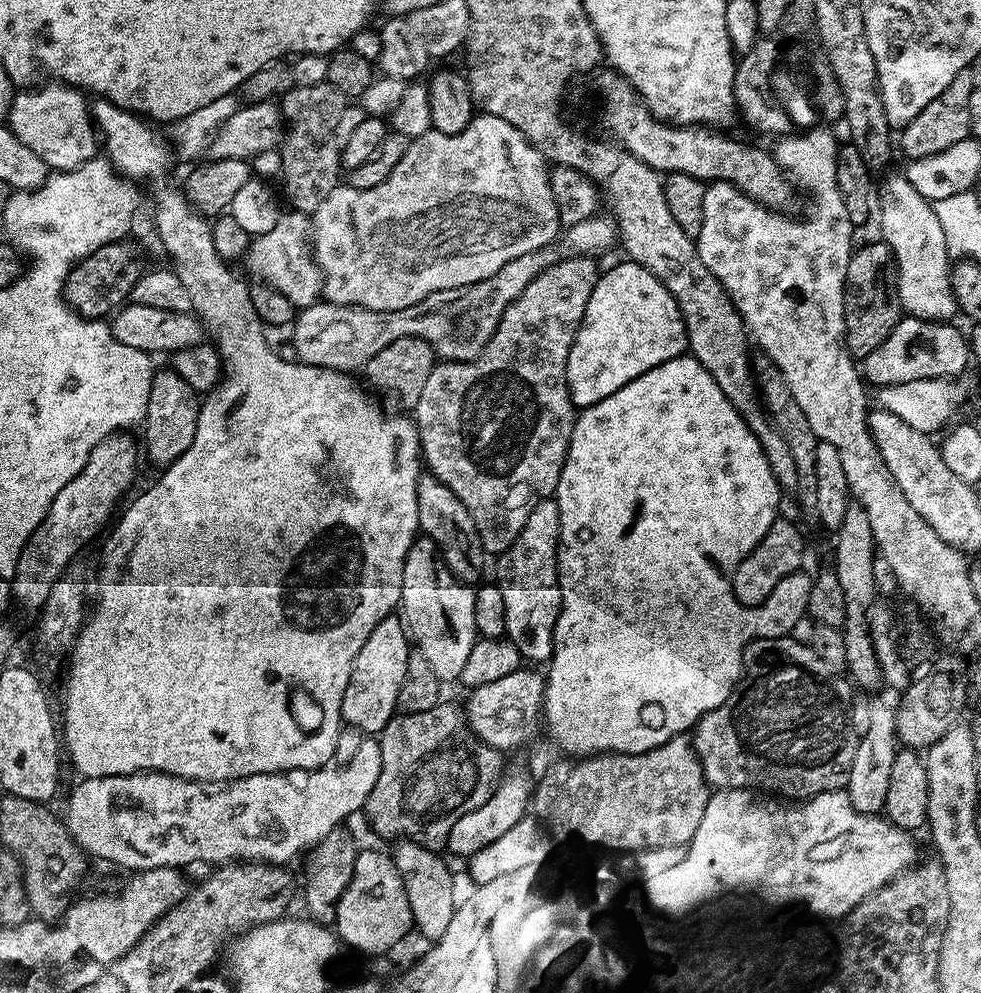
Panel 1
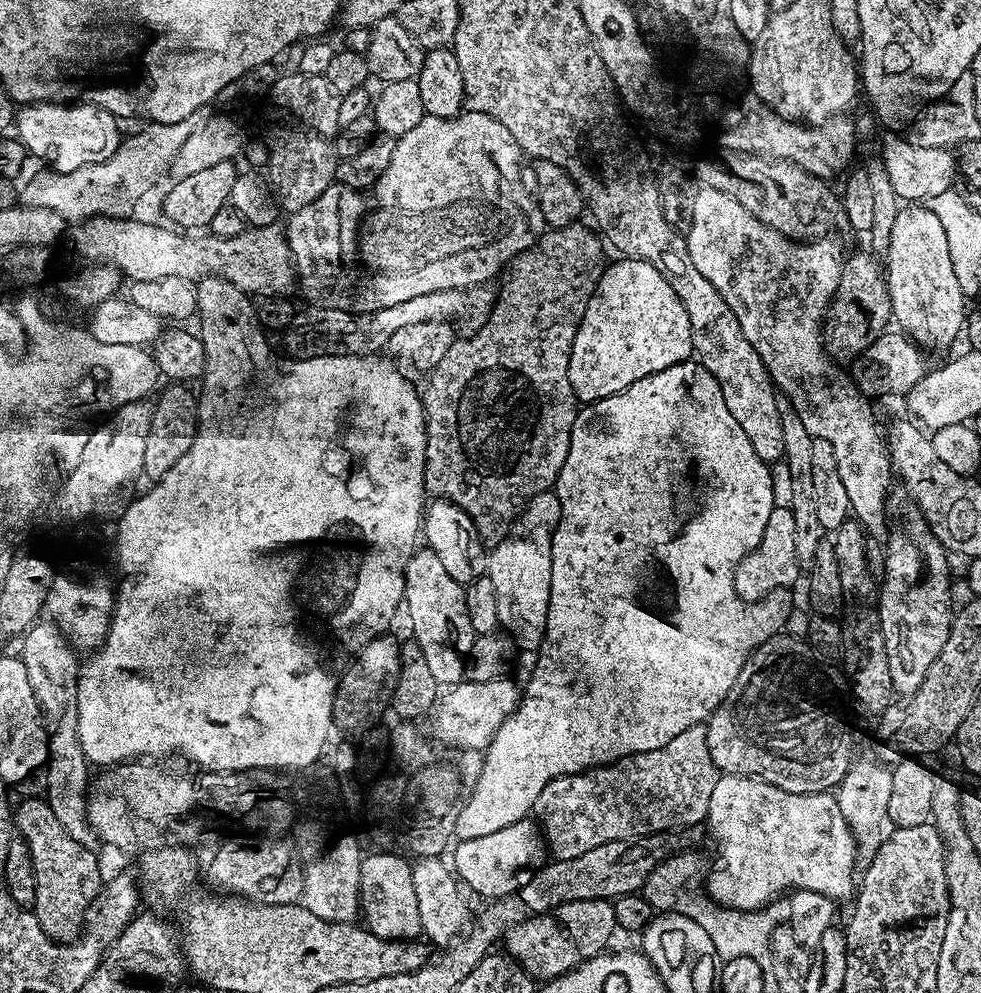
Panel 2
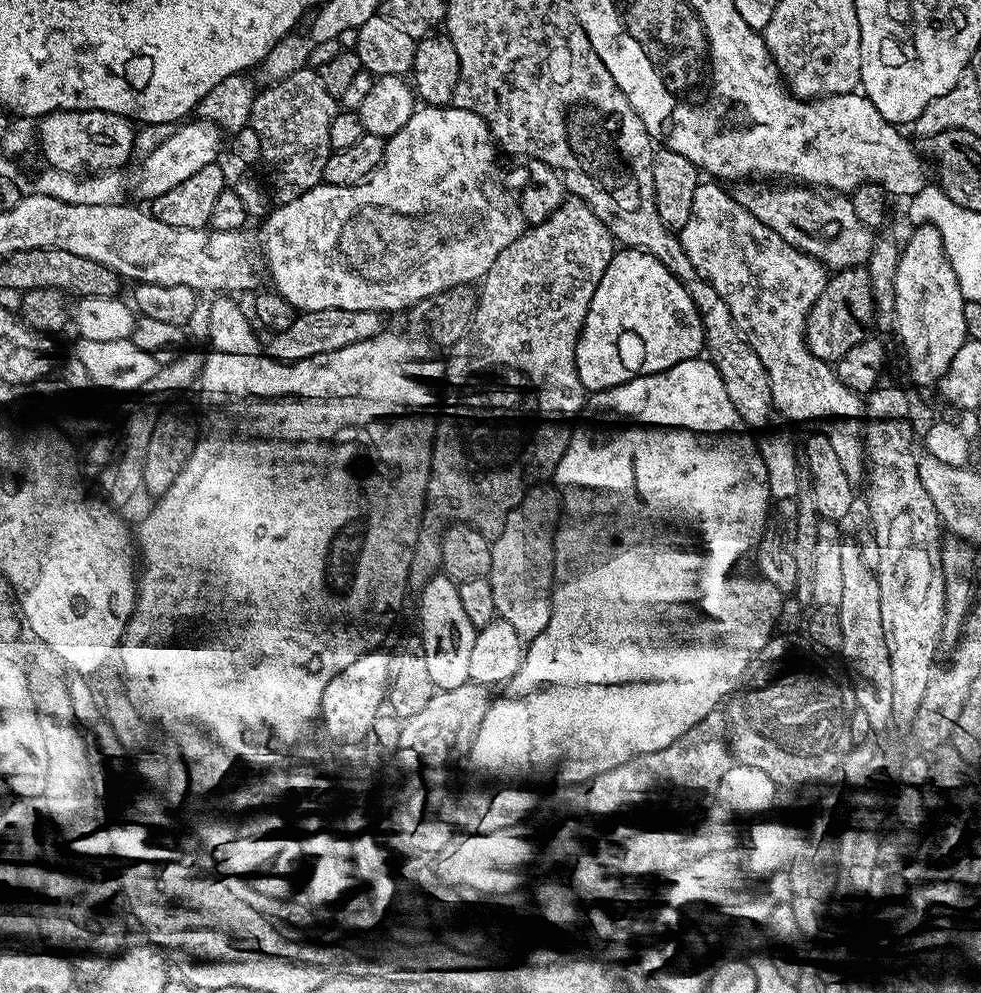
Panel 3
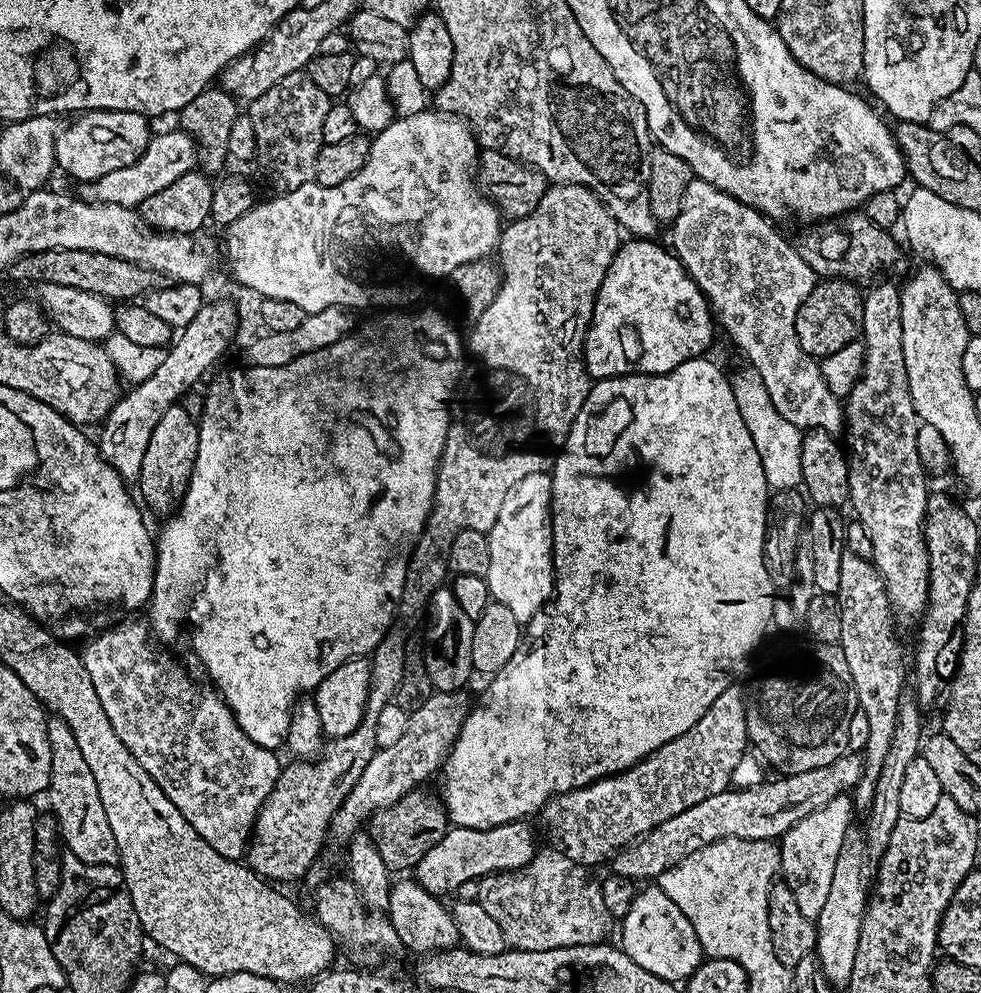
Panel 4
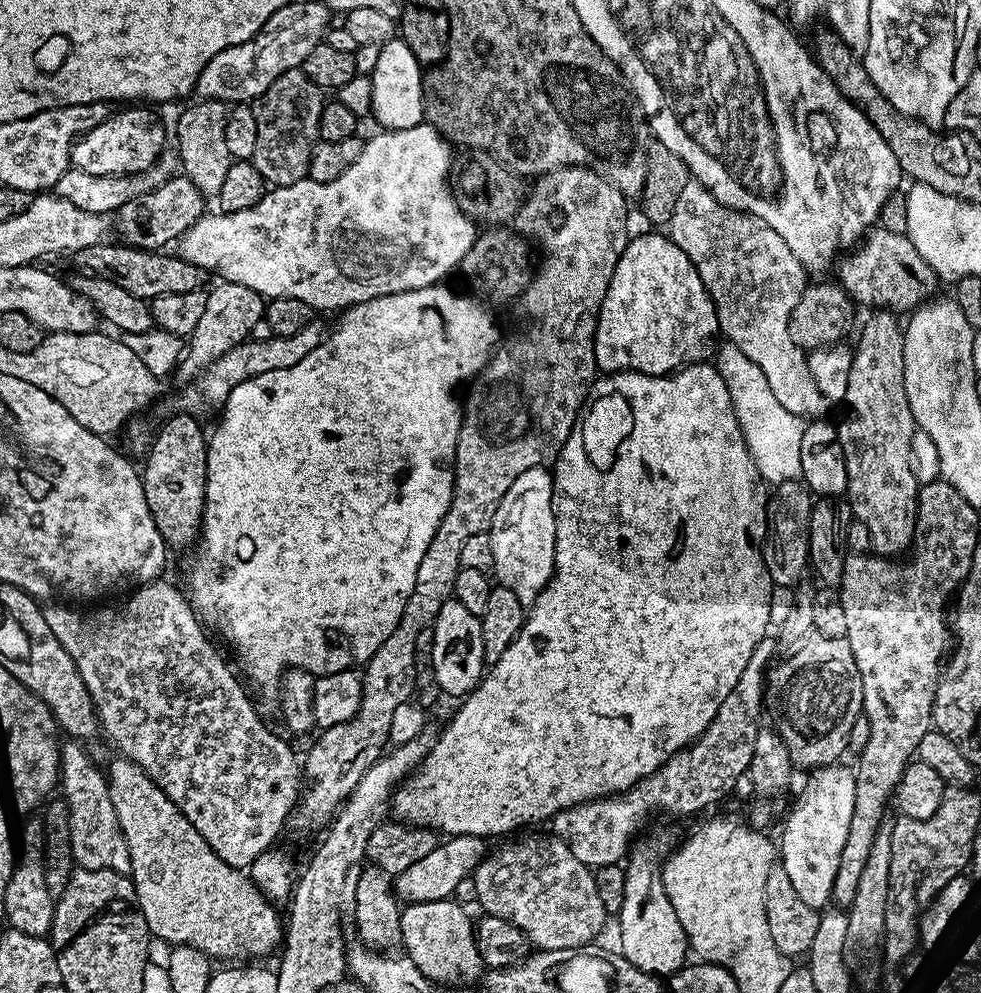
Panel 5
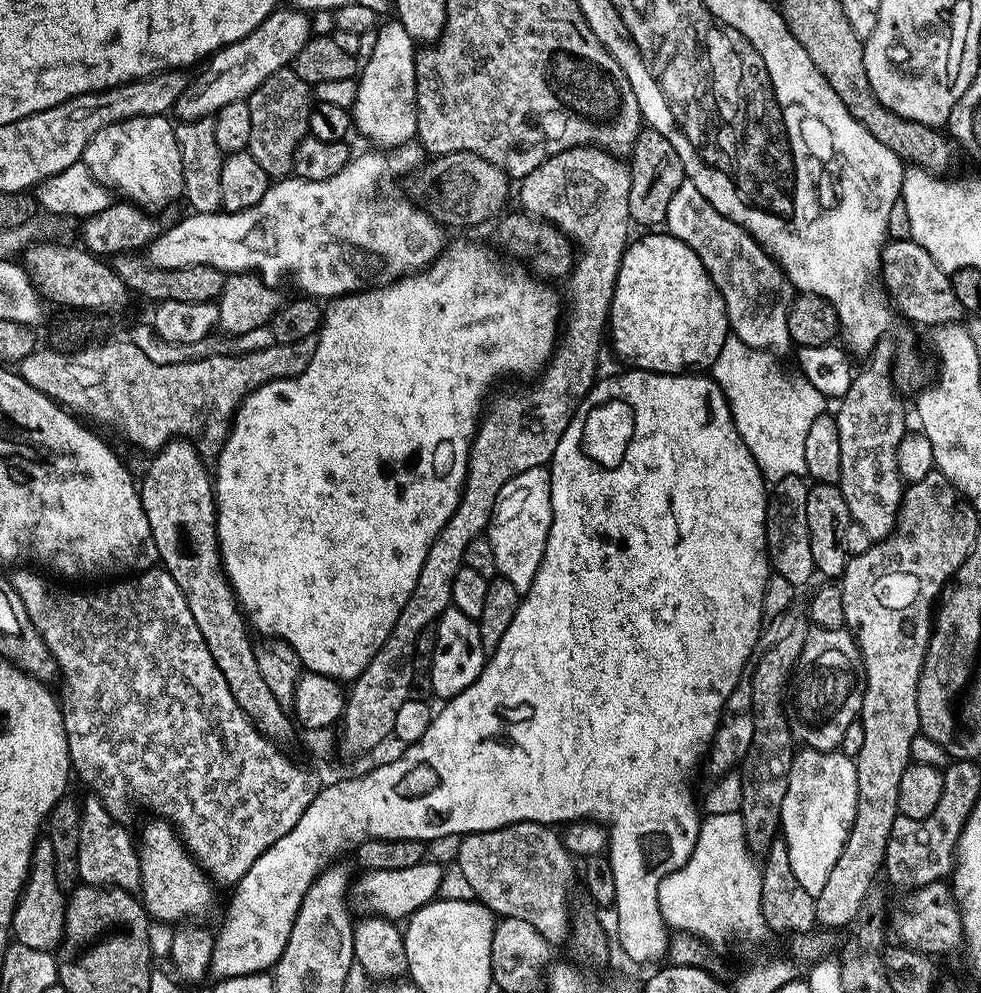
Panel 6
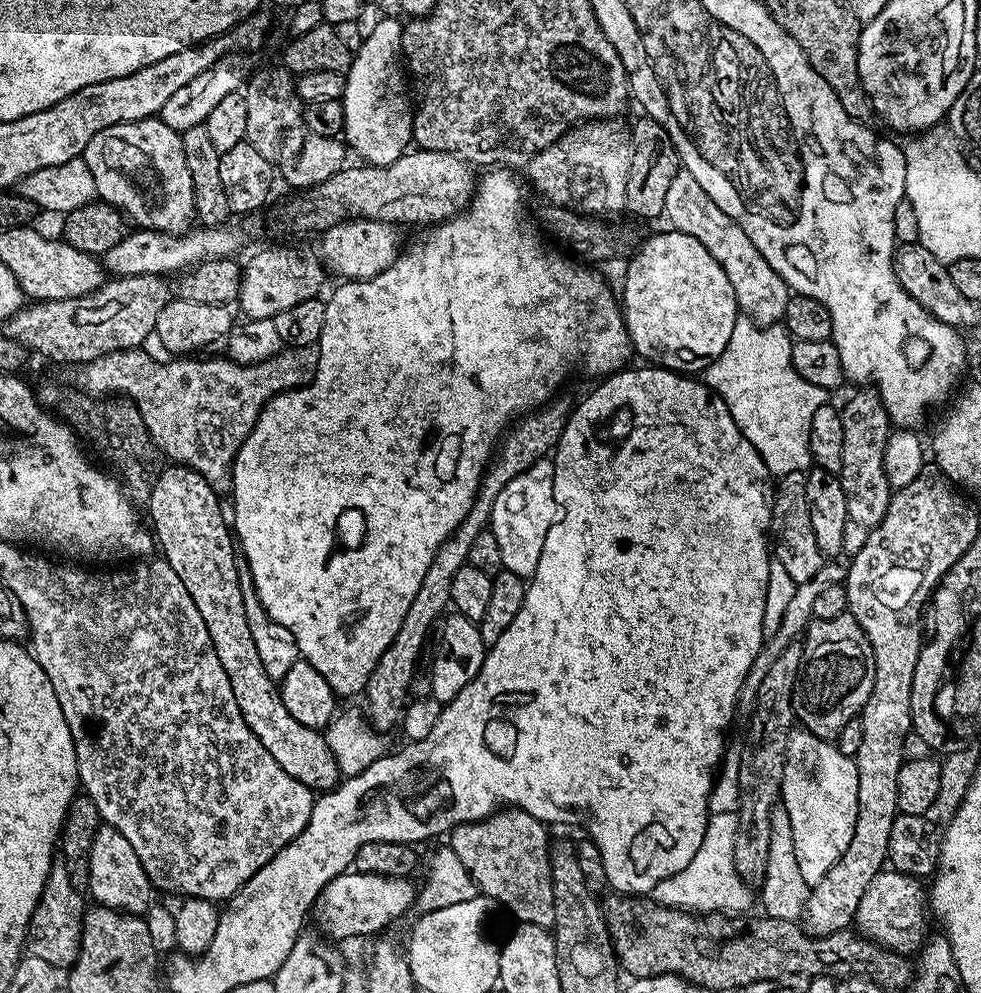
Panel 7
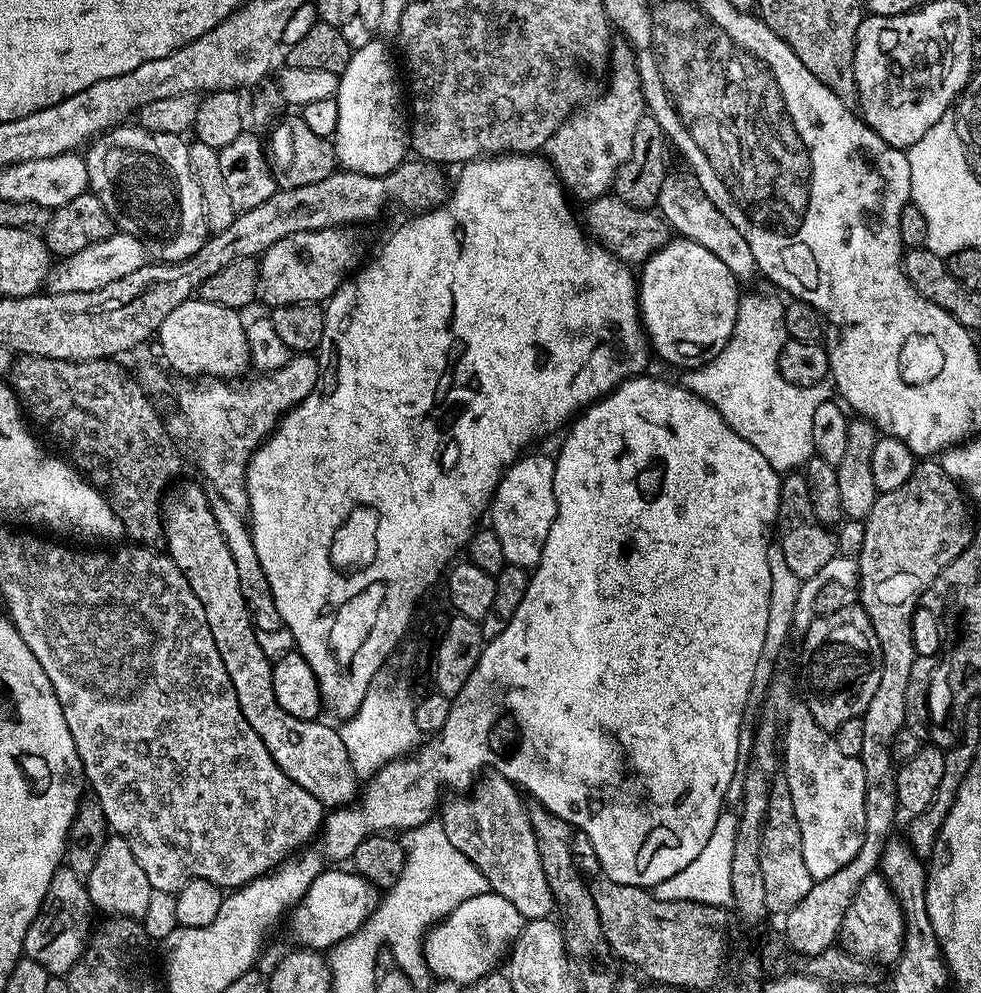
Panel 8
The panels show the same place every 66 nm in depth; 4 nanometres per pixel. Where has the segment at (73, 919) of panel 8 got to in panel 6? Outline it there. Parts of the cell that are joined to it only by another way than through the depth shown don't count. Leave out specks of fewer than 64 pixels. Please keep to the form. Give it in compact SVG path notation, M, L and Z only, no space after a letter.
M46 838L37 839L36 849L32 851L32 869L28 871L28 881L20 892L20 900L12 915L12 936L15 943L43 952L60 948L64 938L65 903L65 889L56 885L54 846L50 846Z

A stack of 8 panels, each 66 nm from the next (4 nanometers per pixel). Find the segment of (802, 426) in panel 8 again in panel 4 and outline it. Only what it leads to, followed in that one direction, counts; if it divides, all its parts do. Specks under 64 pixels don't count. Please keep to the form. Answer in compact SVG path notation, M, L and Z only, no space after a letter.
M744 366L737 376L731 377L734 398L738 402L738 410L754 438L754 446L762 458L762 470L766 474L766 482L772 490L796 490L802 484L802 430L794 426L794 422L786 422L782 414L770 402L770 394L762 382L762 378L751 366Z

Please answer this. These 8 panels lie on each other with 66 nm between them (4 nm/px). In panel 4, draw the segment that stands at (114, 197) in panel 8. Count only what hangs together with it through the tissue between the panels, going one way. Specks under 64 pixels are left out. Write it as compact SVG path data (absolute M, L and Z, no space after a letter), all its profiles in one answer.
M86 112L75 117L68 129L56 138L56 166L76 182L97 180L110 170L122 170L124 164L135 164L150 139L149 117L137 112Z

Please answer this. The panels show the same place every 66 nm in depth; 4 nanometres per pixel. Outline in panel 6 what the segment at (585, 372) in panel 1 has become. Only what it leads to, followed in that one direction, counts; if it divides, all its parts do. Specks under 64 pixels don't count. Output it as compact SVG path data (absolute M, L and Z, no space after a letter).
M664 230L649 231L641 240L633 239L625 248L616 275L612 304L608 307L606 332L610 340L612 336L613 350L633 360L637 369L673 374L711 369L730 335L724 299L702 264L702 258L698 258L686 242Z

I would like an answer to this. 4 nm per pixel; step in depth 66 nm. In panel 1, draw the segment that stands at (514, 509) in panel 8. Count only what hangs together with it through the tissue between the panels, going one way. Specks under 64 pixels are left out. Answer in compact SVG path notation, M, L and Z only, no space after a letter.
M549 498L538 502L538 506L534 506L534 510L530 510L530 518L526 518L526 526L522 526L522 534L518 534L518 538L505 552L499 557L500 560L500 577L498 583L502 590L502 599L506 601L506 636L507 639L514 642L514 646L518 646L521 657L528 662L536 662L532 660L551 661L552 647L554 646L554 630L558 622L558 614L560 613L560 570L556 566L556 555L560 549L560 511L556 505L555 499Z

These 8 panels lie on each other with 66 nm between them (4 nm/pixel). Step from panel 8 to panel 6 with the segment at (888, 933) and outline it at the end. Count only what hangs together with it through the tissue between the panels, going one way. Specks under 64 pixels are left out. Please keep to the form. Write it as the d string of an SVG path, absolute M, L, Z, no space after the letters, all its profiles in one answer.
M935 880L925 888L914 888L900 904L896 913L891 913L890 928L897 932L899 943L910 950L918 950L933 958L941 958L947 952L961 951L964 943L962 918L952 897L952 889L944 880Z

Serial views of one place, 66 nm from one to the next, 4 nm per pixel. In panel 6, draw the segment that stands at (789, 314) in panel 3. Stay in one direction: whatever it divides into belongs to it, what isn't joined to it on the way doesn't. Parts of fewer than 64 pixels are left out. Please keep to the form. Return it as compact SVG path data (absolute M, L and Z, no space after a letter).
M687 182L678 186L670 198L666 228L702 258L702 264L724 299L731 335L746 342L746 346L763 348L773 354L790 348L788 307L794 299L794 289L780 265L749 232L718 214L718 210L702 198L698 186Z

